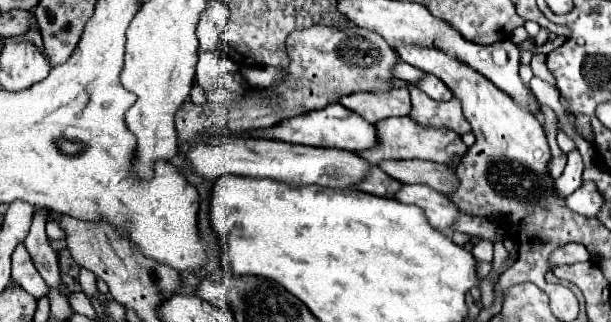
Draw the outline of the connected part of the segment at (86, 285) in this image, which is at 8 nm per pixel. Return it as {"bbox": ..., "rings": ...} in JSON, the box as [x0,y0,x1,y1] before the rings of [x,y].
{"bbox":[79,268,99,298],"rings":[[[81,268],[79,284],[81,284],[81,290],[83,290],[83,294],[85,294],[87,298],[95,298],[95,296],[99,296],[99,290],[97,290],[97,286],[95,286],[95,280],[97,280],[97,276],[95,276],[93,272]]]}

